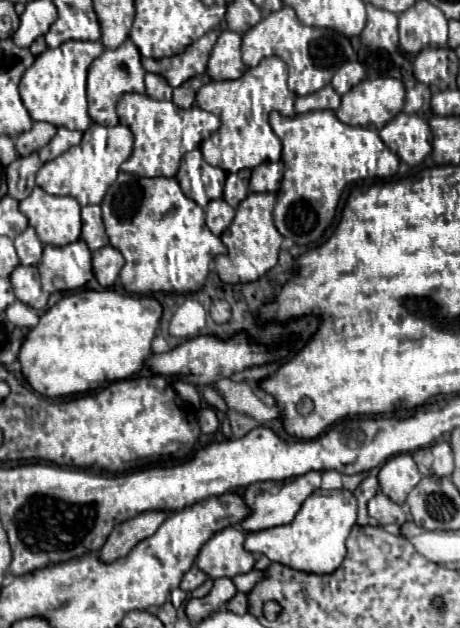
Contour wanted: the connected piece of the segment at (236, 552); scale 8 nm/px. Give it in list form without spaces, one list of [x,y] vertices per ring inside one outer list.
[[[226,527],[210,537],[198,553],[196,565],[208,577],[236,577],[254,567],[256,557],[244,549],[244,533]]]

